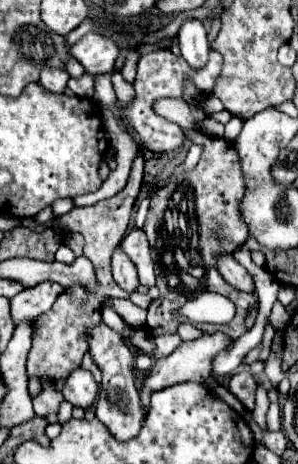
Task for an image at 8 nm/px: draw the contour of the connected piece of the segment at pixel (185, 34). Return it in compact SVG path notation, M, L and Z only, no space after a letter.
M188 19L178 33L178 41L180 53L186 59L186 63L192 69L202 69L210 53L210 43L206 39L206 29L202 27L202 23L198 19Z

